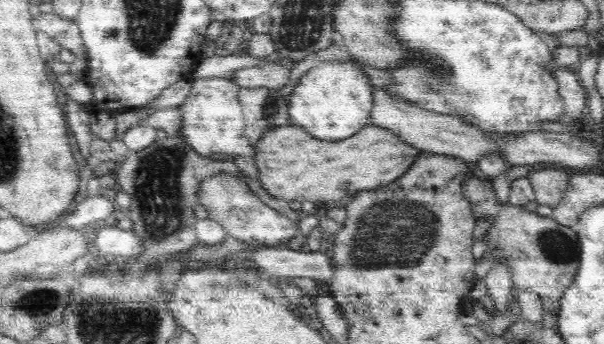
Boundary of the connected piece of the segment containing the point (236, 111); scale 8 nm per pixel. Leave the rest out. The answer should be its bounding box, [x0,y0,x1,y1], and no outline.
[178,75,253,158]

